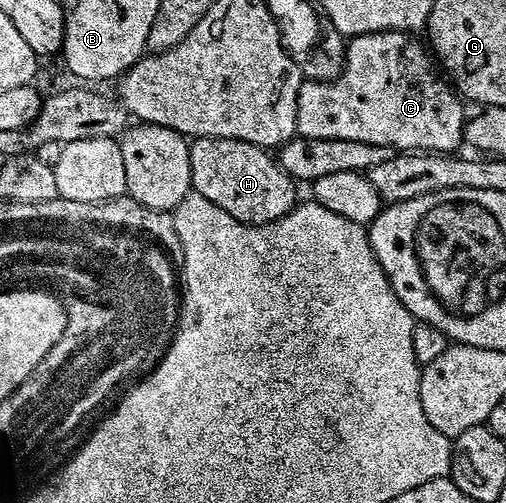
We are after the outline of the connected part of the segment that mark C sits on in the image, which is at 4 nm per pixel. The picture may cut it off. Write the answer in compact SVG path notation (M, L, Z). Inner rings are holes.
M370 31L350 36L342 71L333 79L308 79L301 85L297 93L296 132L305 139L365 141L369 145L393 147L396 152L454 152L458 148L455 146L464 142L464 104L441 74L432 52L415 38L405 31Z

